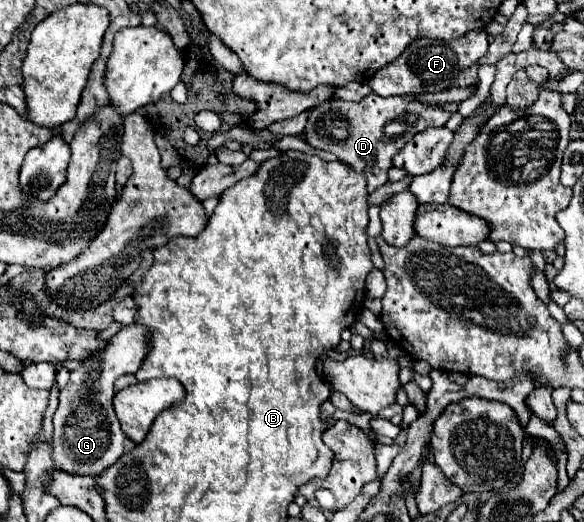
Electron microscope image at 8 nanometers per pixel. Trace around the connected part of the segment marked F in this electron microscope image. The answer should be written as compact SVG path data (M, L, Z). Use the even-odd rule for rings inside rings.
M469 31L467 35L453 41L435 41L427 37L415 39L399 59L391 61L387 67L379 69L371 79L371 89L383 97L395 95L411 95L411 93L427 93L427 91L443 91L453 79L467 67L475 65L487 53L487 31Z

